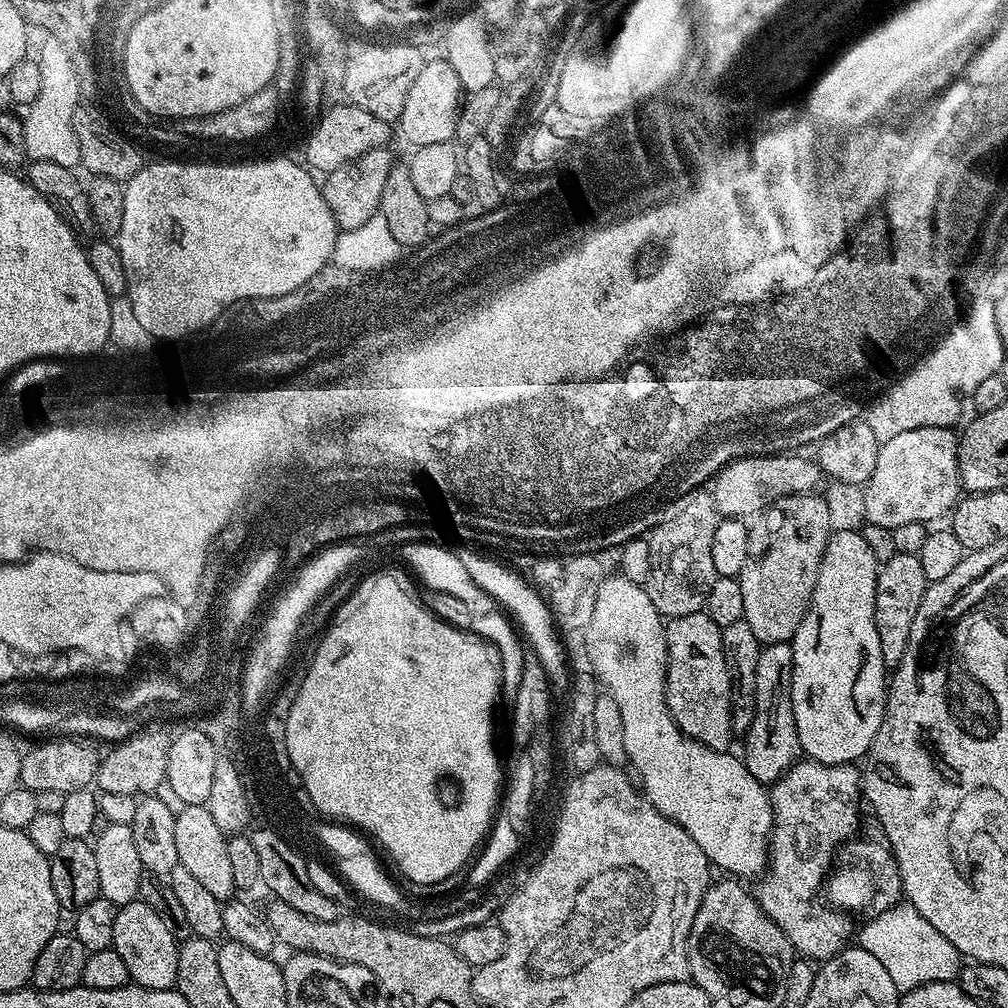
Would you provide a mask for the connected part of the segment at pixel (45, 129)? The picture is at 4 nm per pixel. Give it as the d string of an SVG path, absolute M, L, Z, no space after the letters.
M50 42L38 53L38 59L42 70L42 90L38 90L38 98L34 98L34 102L27 105L28 116L23 117L27 159L54 162L55 165L79 169L81 162L78 134L74 134L74 112L82 103L82 95L70 56L61 44Z

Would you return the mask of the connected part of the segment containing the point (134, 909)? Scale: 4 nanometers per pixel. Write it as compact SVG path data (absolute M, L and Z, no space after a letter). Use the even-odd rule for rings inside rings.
M140 899L121 905L114 922L112 945L127 966L129 979L137 986L148 989L172 988L177 978L179 943L175 933L150 906Z

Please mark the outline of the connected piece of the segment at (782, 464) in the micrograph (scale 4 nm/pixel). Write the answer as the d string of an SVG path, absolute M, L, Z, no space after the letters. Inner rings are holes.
M777 454L775 456L743 456L741 460L733 460L725 468L715 473L710 484L710 491L716 503L717 513L724 518L752 518L764 511L783 496L797 496L803 492L812 494L822 481L820 465L815 459L804 457L804 454Z

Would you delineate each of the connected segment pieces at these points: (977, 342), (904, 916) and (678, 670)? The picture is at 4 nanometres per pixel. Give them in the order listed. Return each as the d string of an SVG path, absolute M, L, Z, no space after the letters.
M989 304L976 308L972 320L968 320L960 332L950 333L907 376L868 405L866 419L870 430L874 430L874 438L883 442L922 426L946 428L955 425L964 404L966 408L966 397L970 398L984 379L997 375L1005 358L1006 345L998 334L996 309Z
M907 902L878 913L861 932L859 929L858 944L882 962L886 974L894 978L894 986L898 990L917 988L930 982L955 981L960 975L962 957L954 942L938 934L938 930L934 930L934 926L918 914L914 905Z
M707 611L686 614L685 616L674 616L667 621L664 633L666 634L666 646L668 647L668 673L666 674L666 702L670 714L674 718L676 725L691 738L697 740L700 744L705 744L707 748L713 748L719 752L725 751L729 747L728 743L734 739L732 731L732 679L726 666L724 657L724 647L722 646L722 630L717 624L708 617Z

